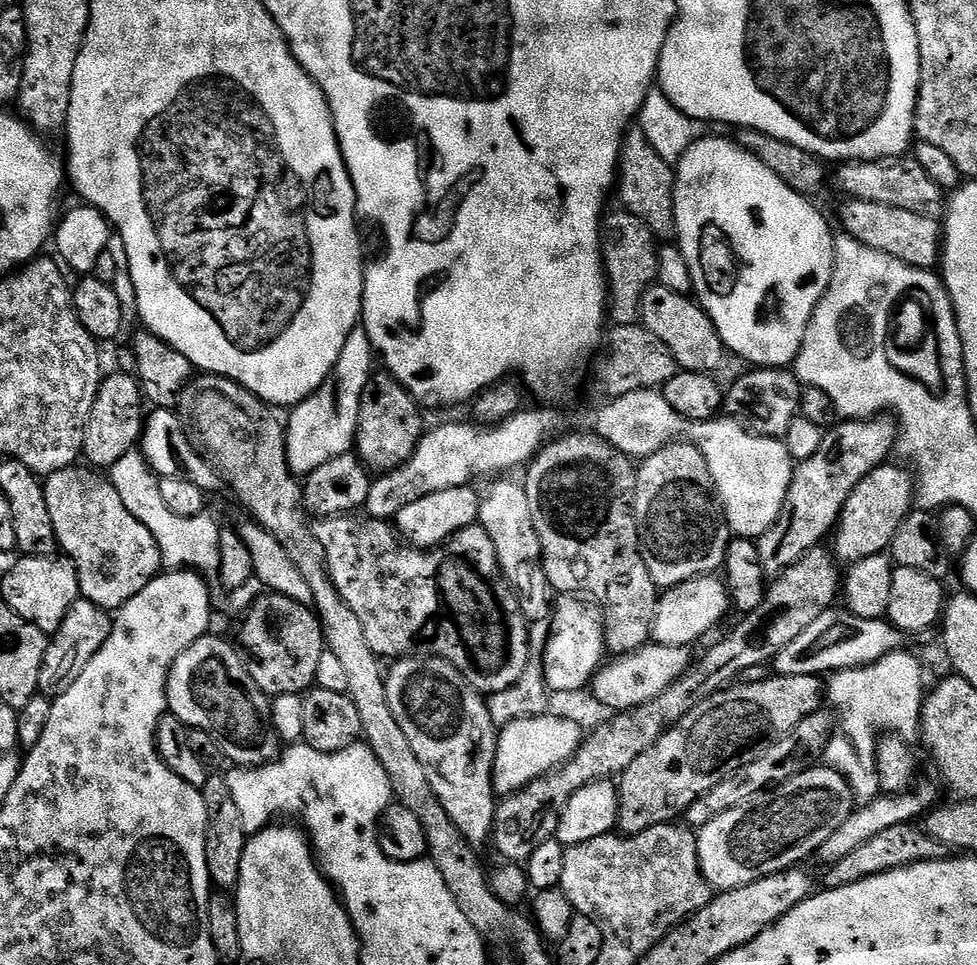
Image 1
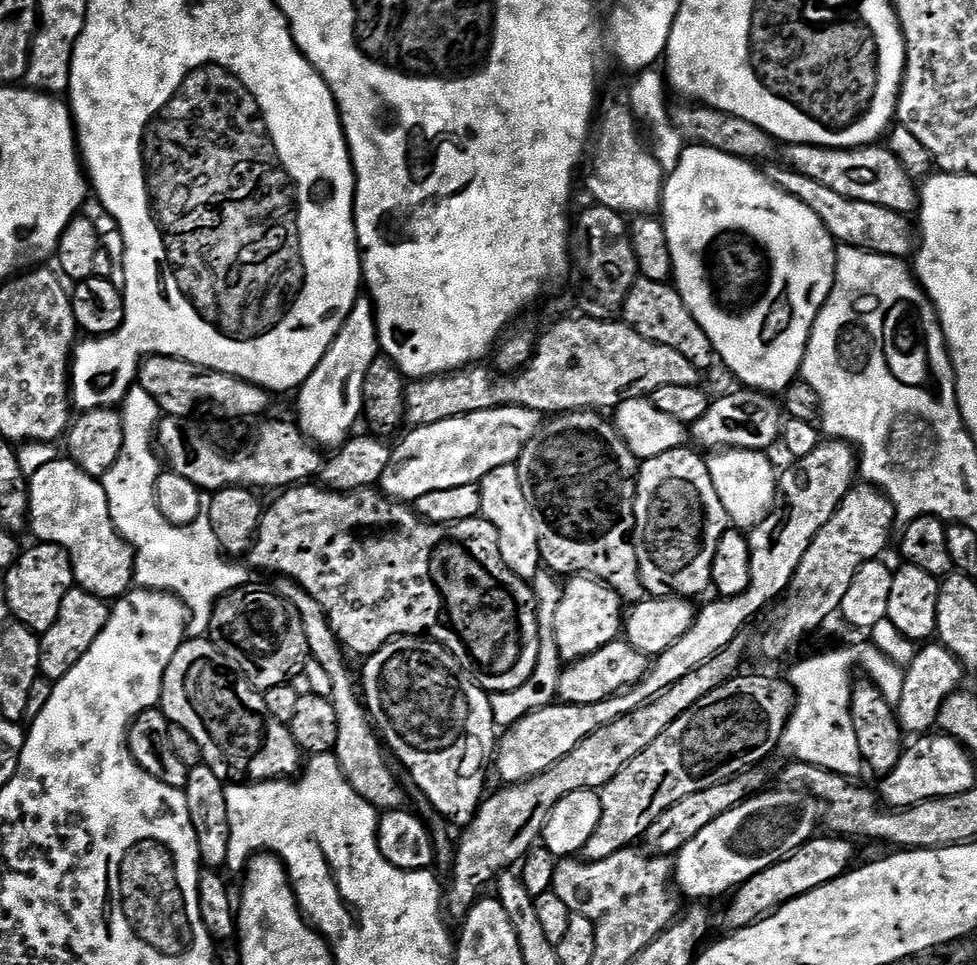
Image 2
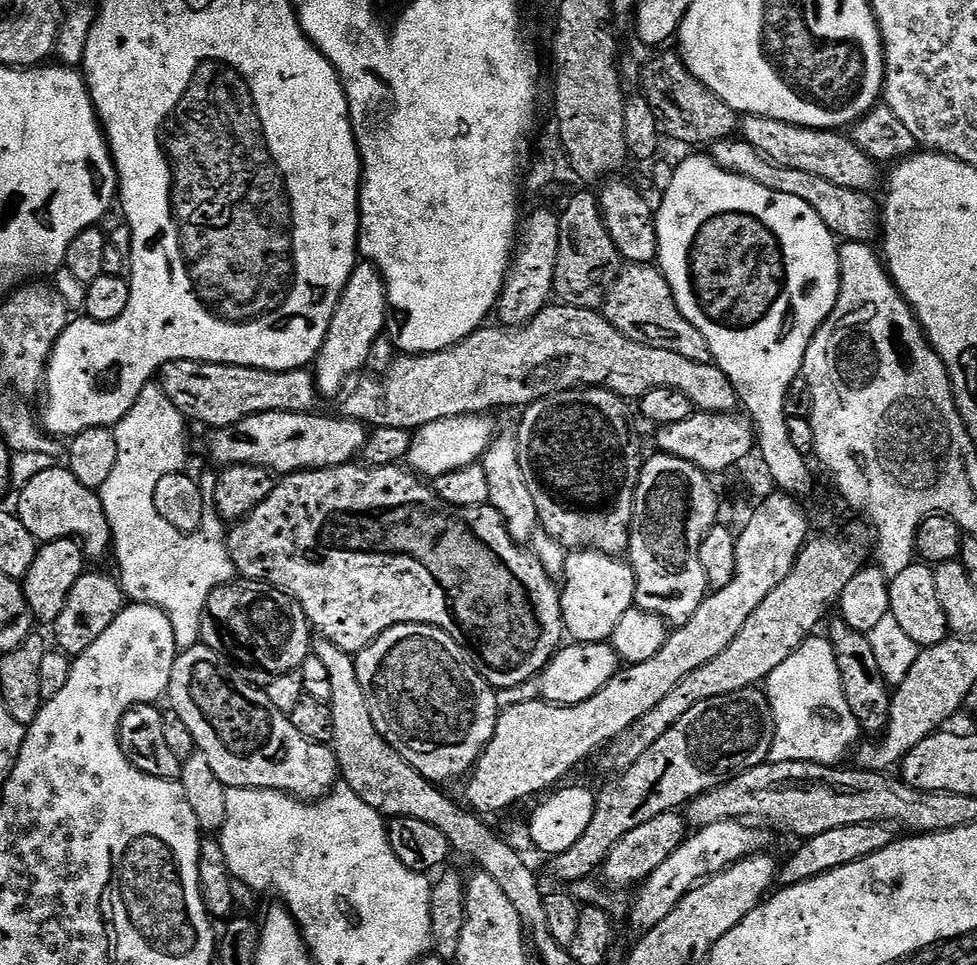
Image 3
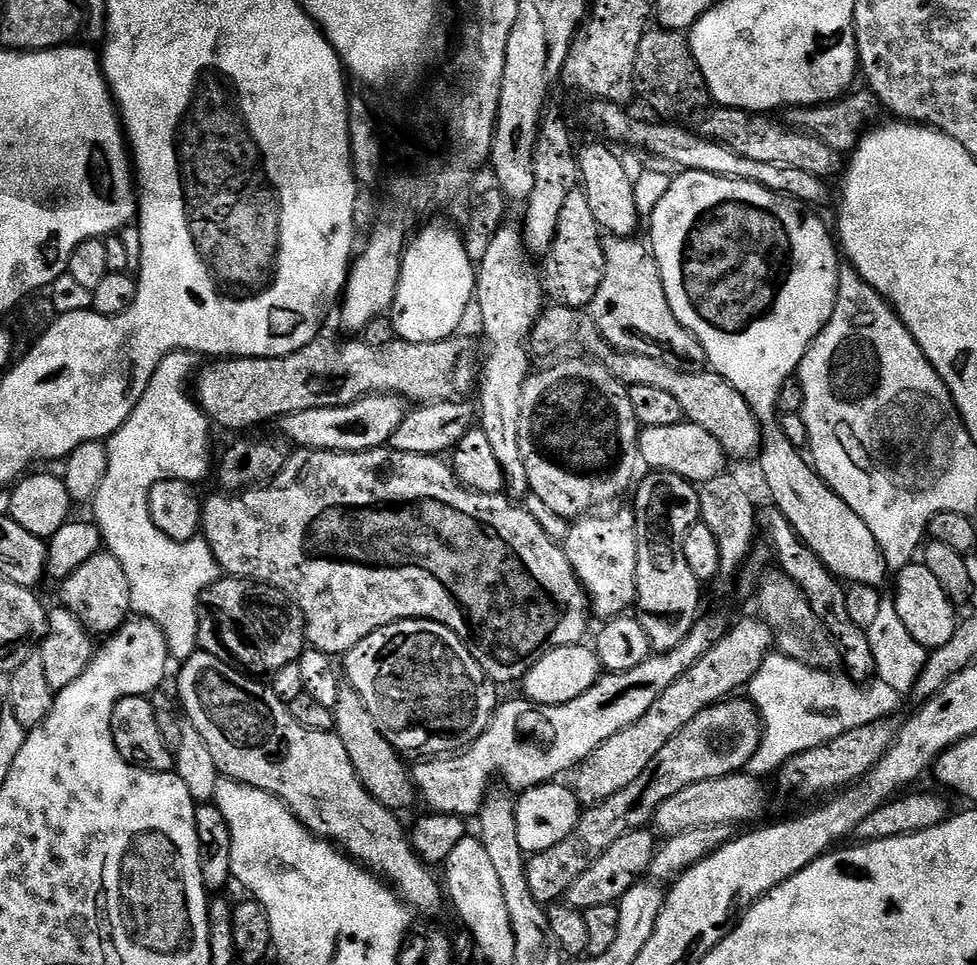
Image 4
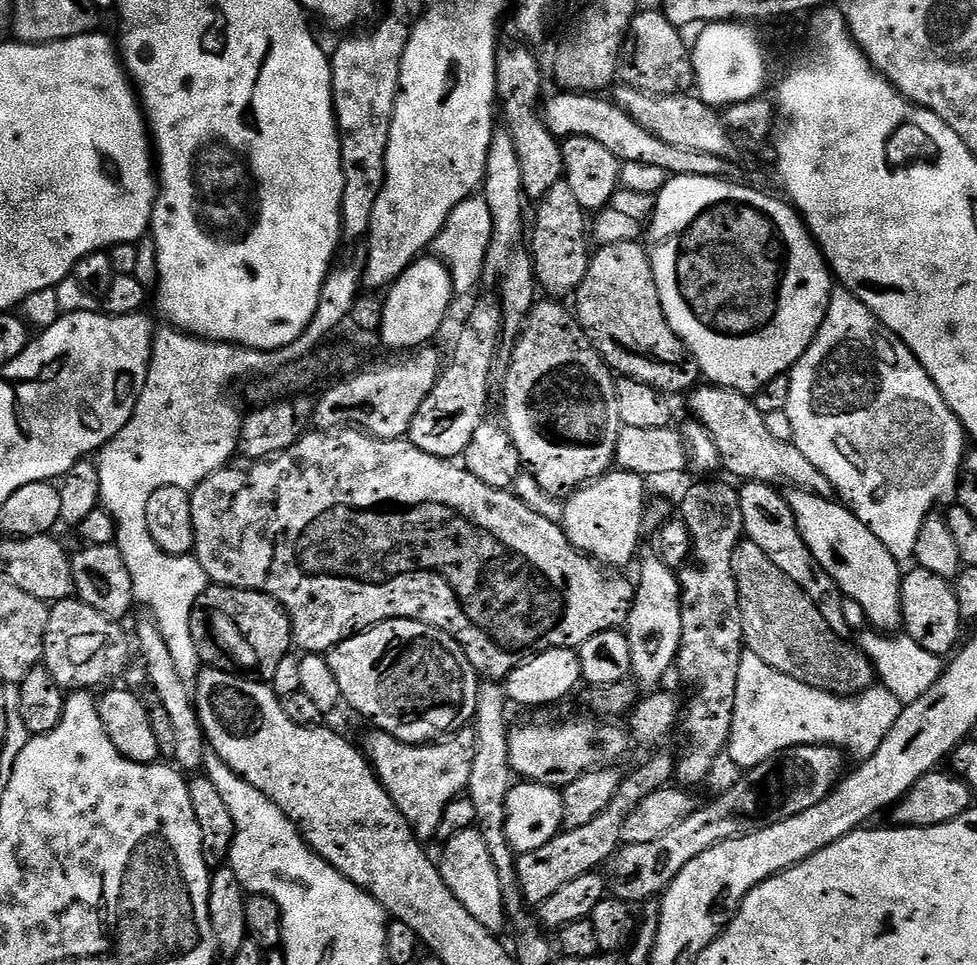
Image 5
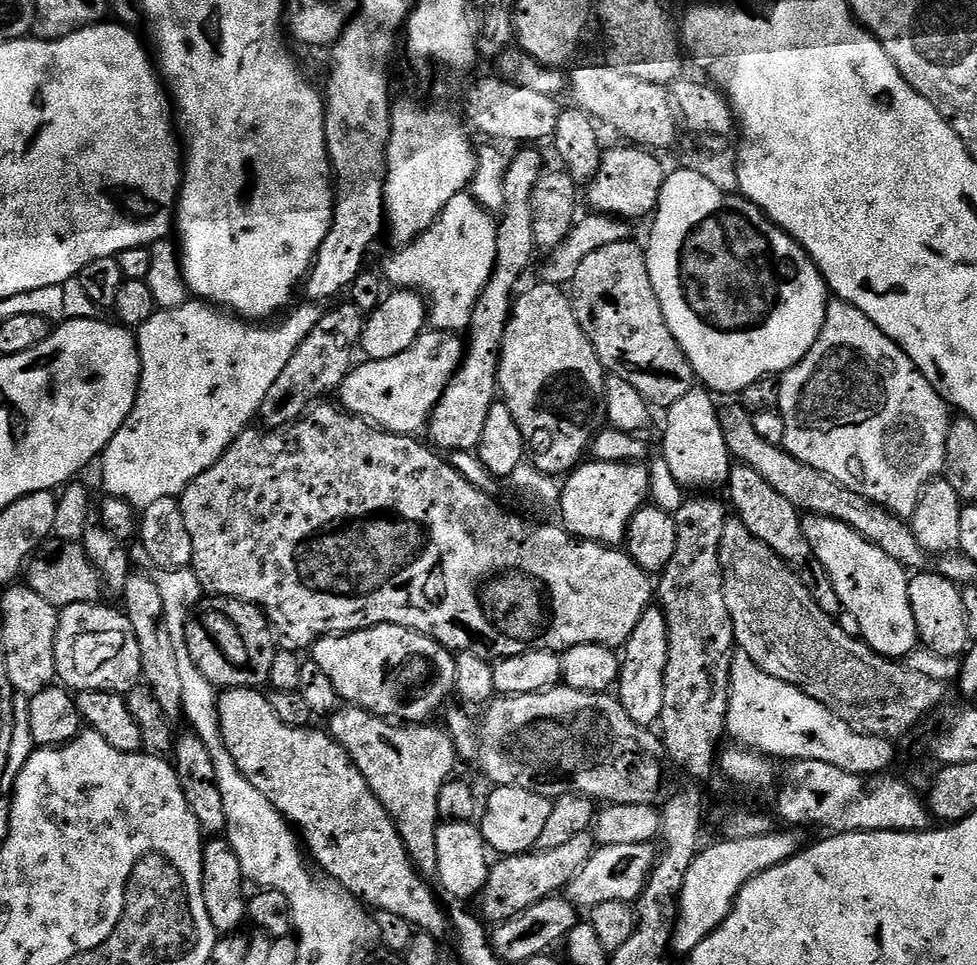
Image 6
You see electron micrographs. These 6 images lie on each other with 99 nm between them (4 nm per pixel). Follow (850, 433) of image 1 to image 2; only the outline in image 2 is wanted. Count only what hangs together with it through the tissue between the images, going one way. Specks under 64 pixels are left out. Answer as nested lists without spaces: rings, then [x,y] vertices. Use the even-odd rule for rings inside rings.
[[[828,438],[820,442],[813,453],[790,464],[792,465],[785,472],[783,469],[779,473],[776,482],[776,503],[772,511],[761,524],[756,525],[747,533],[750,546],[750,586],[746,586],[746,590],[742,594],[716,598],[713,604],[706,605],[704,609],[701,607],[697,611],[696,620],[690,626],[690,630],[686,630],[686,634],[682,634],[682,638],[678,638],[678,642],[674,642],[674,646],[670,646],[661,656],[655,657],[651,661],[647,674],[633,688],[625,688],[618,695],[590,706],[555,702],[546,705],[544,709],[526,714],[518,723],[509,727],[499,737],[498,747],[494,753],[494,769],[496,768],[496,772],[501,776],[501,781],[504,784],[517,784],[523,780],[529,780],[532,776],[542,774],[542,770],[550,770],[550,766],[554,766],[554,762],[559,762],[561,758],[566,758],[566,754],[570,754],[570,750],[574,750],[574,746],[578,746],[578,742],[582,742],[582,738],[590,738],[590,734],[594,734],[594,730],[638,710],[638,706],[648,704],[659,692],[664,692],[670,686],[674,686],[674,682],[682,682],[682,678],[686,678],[686,674],[698,670],[698,666],[710,662],[710,658],[714,658],[714,654],[726,650],[726,646],[730,646],[730,642],[734,642],[734,638],[745,631],[744,627],[764,607],[767,609],[769,606],[775,605],[784,593],[791,589],[794,574],[802,562],[802,554],[806,554],[806,550],[810,550],[810,542],[814,538],[814,534],[818,534],[818,530],[822,530],[822,526],[826,526],[826,522],[830,522],[830,518],[834,518],[834,510],[838,510],[842,498],[846,498],[846,494],[857,483],[858,453],[851,444]]]

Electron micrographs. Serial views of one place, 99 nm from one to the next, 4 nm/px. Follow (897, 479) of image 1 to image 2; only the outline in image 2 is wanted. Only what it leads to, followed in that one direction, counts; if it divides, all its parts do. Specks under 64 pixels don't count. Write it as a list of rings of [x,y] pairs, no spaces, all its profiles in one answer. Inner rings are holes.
[[[857,483],[842,498],[838,510],[834,510],[834,518],[814,534],[810,542],[810,550],[802,554],[802,562],[792,579],[792,587],[785,592],[782,599],[771,609],[772,625],[760,636],[760,652],[768,660],[780,660],[787,652],[792,652],[811,632],[816,632],[828,619],[839,613],[842,606],[842,598],[846,598],[846,590],[850,590],[850,582],[854,582],[854,574],[866,566],[866,562],[881,559],[888,548],[888,543],[893,543],[894,532],[897,527],[896,507],[888,501],[888,497],[879,488],[873,488],[871,484]]]

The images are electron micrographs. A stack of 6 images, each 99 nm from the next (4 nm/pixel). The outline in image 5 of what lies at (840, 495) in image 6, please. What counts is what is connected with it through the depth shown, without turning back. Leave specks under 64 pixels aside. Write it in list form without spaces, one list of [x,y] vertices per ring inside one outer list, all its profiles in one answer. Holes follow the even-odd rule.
[[[711,382],[703,386],[691,389],[687,397],[688,404],[692,407],[691,415],[704,424],[713,436],[723,471],[737,476],[737,481],[740,482],[757,480],[763,484],[780,486],[785,480],[792,484],[788,486],[795,486],[819,496],[833,495],[832,483],[821,474],[818,466],[814,466],[814,462],[810,462],[810,458],[806,458],[806,454],[802,454],[802,450],[798,450],[795,444],[779,440],[774,438],[774,434],[770,434],[764,421],[765,416],[745,393],[735,392],[732,388],[721,388]]]

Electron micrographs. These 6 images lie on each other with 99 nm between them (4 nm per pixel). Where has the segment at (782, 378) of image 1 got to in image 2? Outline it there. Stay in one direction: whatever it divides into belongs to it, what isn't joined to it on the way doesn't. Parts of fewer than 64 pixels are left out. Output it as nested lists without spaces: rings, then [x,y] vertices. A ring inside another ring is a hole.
[[[737,387],[737,392],[728,392],[725,396],[720,396],[711,401],[706,410],[706,414],[702,414],[702,418],[698,418],[698,422],[694,422],[690,426],[690,436],[693,441],[697,440],[701,444],[701,449],[707,450],[723,450],[725,448],[741,448],[742,450],[754,450],[762,452],[771,449],[771,444],[781,439],[782,436],[782,404],[775,395],[758,392],[755,388]]]

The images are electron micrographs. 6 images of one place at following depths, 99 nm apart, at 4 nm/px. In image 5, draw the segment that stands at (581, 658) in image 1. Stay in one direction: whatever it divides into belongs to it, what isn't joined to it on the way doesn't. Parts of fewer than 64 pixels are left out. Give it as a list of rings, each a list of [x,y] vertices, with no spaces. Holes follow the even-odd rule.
[[[613,470],[600,476],[591,484],[577,488],[563,501],[562,527],[568,541],[581,554],[592,557],[601,565],[613,564],[620,570],[636,556],[640,548],[640,531],[646,528],[645,477],[633,472]]]

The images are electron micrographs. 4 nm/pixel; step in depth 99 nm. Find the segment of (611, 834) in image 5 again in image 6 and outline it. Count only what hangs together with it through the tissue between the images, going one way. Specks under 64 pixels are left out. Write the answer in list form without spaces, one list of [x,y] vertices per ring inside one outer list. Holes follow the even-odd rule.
[[[588,832],[578,834],[578,838],[558,846],[555,850],[541,852],[520,852],[517,856],[506,856],[496,861],[488,869],[488,881],[484,891],[478,897],[479,915],[489,925],[504,924],[510,918],[522,914],[522,910],[530,910],[538,902],[563,893],[568,883],[590,862],[594,851],[594,840]]]

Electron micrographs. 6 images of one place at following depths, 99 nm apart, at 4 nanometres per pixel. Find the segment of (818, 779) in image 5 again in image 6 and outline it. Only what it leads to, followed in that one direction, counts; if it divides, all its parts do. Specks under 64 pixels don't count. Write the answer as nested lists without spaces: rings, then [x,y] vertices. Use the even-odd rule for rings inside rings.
[[[635,844],[634,846],[606,846],[599,845],[593,851],[590,862],[582,866],[582,870],[568,883],[566,899],[575,904],[577,909],[590,910],[594,906],[602,906],[602,902],[626,902],[632,904],[642,894],[646,882],[652,873],[652,867],[656,865],[658,852],[652,844]]]

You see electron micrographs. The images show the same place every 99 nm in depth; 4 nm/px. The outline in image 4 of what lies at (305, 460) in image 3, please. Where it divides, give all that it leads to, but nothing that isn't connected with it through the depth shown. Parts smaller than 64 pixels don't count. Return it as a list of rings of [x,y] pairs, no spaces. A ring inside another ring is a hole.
[[[395,394],[364,396],[358,402],[346,406],[330,406],[302,410],[279,421],[283,435],[297,449],[313,448],[327,452],[365,452],[371,448],[383,448],[389,443],[406,415],[405,401]]]

